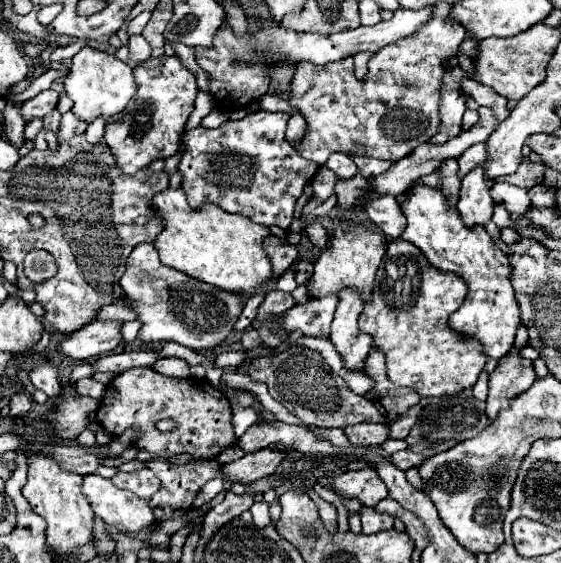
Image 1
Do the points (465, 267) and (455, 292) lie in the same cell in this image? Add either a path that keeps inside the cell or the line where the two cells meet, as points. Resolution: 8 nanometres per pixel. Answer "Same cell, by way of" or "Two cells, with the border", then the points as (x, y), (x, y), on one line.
Two cells, with the border (427, 257), (435, 268), (438, 268), (440, 271), (458, 274), (467, 285), (468, 294), (463, 305), (449, 318), (449, 326), (453, 330), (460, 332)

